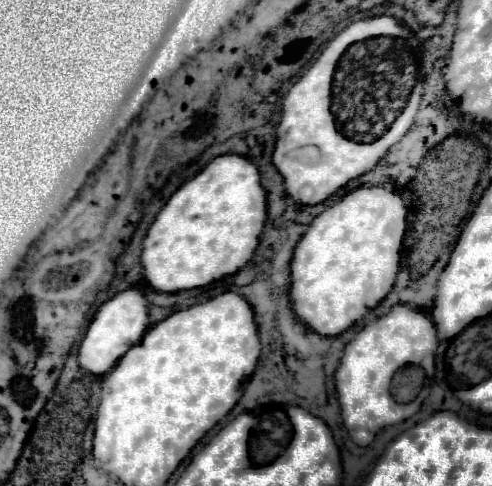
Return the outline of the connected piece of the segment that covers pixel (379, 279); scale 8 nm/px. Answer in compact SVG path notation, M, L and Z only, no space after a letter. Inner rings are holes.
M388 181L384 185L362 185L314 217L312 225L298 241L292 257L290 299L298 319L316 333L334 337L374 309L388 295L396 281L396 273L400 269L400 249L406 231L406 215L408 207L394 189L394 183Z

